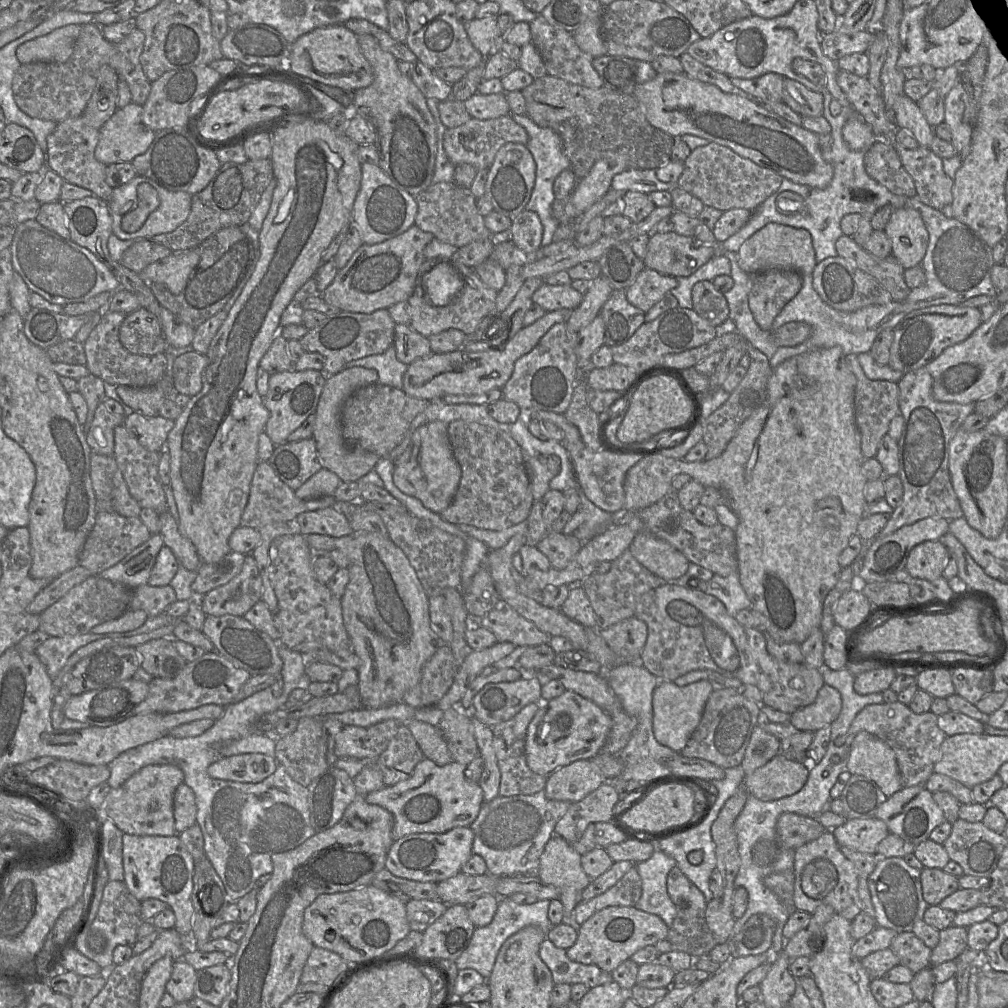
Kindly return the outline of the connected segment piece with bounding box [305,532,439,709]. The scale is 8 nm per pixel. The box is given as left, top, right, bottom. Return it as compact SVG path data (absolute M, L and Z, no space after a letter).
M354 532L344 537L309 534L305 539L314 553L338 549L348 558L350 580L341 603L351 649L359 657L357 686L362 707L377 709L401 702L405 693L419 683L423 666L439 646L439 639L431 627L429 596L408 557L388 535L380 533Z

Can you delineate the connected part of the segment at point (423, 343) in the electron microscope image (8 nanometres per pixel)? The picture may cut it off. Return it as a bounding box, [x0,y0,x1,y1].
[394,324,432,365]

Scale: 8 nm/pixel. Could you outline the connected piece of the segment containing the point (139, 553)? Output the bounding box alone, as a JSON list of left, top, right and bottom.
[98,534,164,588]

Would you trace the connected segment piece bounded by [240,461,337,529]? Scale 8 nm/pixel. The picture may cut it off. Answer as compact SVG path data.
M259 461L253 474L250 494L247 505L241 516L240 526L258 529L274 522L294 522L300 513L333 507L336 502L337 500L334 495L326 495L314 500L304 500L298 498L295 495L295 491L278 477L268 461Z

